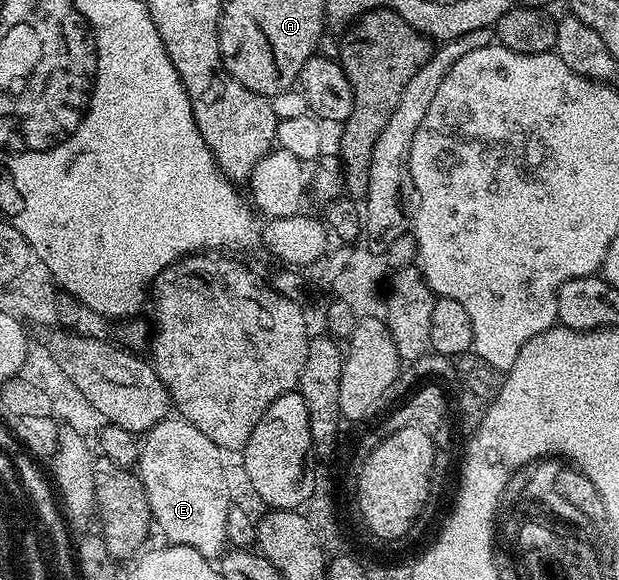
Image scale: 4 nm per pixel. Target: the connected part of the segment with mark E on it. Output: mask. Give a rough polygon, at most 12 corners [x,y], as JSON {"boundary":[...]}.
{"boundary":[[181,417],[141,440],[153,522],[217,560],[232,506],[223,452]]}

